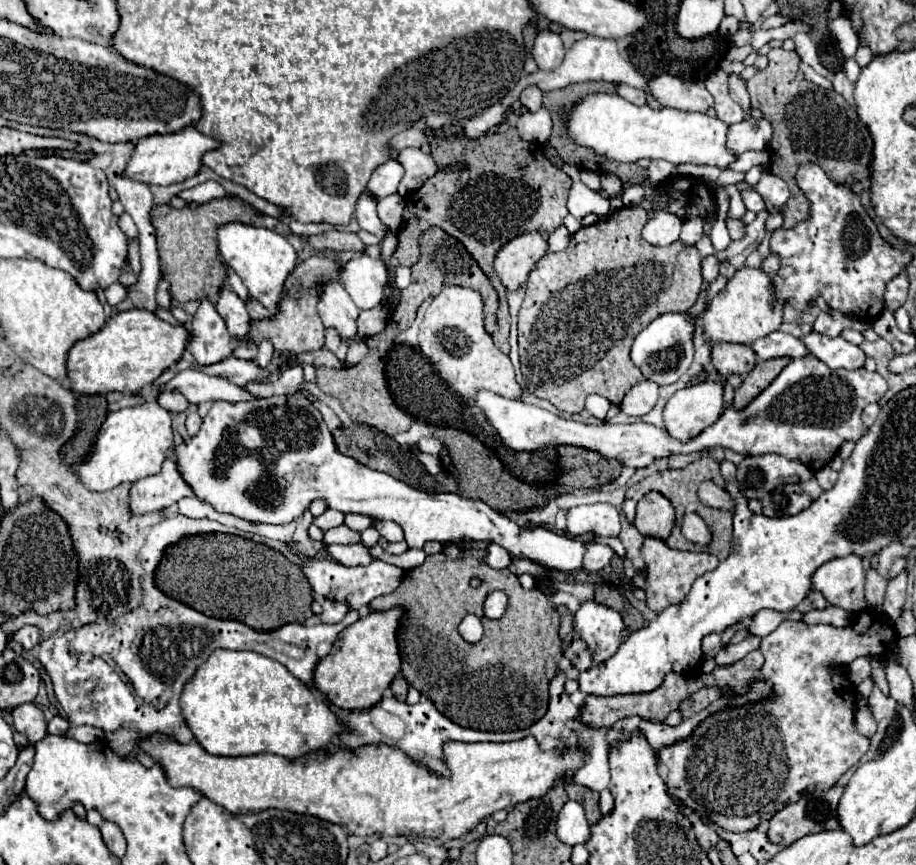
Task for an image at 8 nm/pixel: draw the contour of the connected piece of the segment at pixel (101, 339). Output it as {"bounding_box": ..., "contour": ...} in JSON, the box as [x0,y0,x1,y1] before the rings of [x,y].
{"bounding_box":[67,310,189,394],"contour":[[[149,310],[119,312],[97,334],[77,342],[69,350],[67,380],[81,394],[109,394],[115,390],[137,394],[145,386],[151,386],[171,364],[181,360],[189,336],[183,324],[173,326]]]}

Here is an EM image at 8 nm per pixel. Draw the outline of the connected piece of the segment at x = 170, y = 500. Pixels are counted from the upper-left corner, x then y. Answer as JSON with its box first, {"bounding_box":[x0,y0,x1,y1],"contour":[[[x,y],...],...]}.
{"bounding_box":[129,458,193,514],"contour":[[[167,458],[159,474],[135,482],[135,486],[131,488],[129,506],[135,514],[147,514],[173,506],[185,496],[193,496],[193,488],[179,474],[177,462],[173,458]]]}

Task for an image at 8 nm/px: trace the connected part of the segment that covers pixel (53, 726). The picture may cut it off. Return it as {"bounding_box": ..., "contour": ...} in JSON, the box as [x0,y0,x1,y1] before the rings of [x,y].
{"bounding_box":[47,716,69,734],"contour":[[[55,716],[49,722],[49,726],[47,726],[47,732],[49,734],[65,734],[67,730],[69,730],[69,722],[65,718],[61,718],[61,716]]]}

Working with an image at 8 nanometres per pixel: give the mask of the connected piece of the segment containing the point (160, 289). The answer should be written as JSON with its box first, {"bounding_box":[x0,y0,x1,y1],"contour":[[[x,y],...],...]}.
{"bounding_box":[157,278,171,310],"contour":[[[161,278],[159,286],[157,286],[157,304],[167,310],[171,308],[171,296],[169,296],[169,286],[167,286],[165,278]]]}

